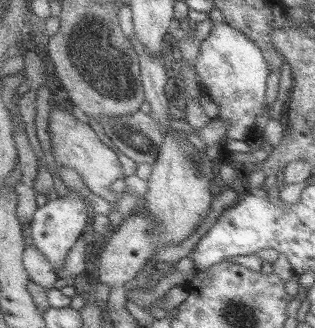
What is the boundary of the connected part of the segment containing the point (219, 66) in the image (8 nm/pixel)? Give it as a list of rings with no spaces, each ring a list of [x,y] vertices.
[[[215,16],[208,35],[198,46],[194,69],[200,90],[217,105],[217,117],[226,122],[225,136],[232,141],[245,141],[252,136],[260,136],[255,132],[254,122],[258,115],[265,113],[264,90],[269,71],[259,47]]]

